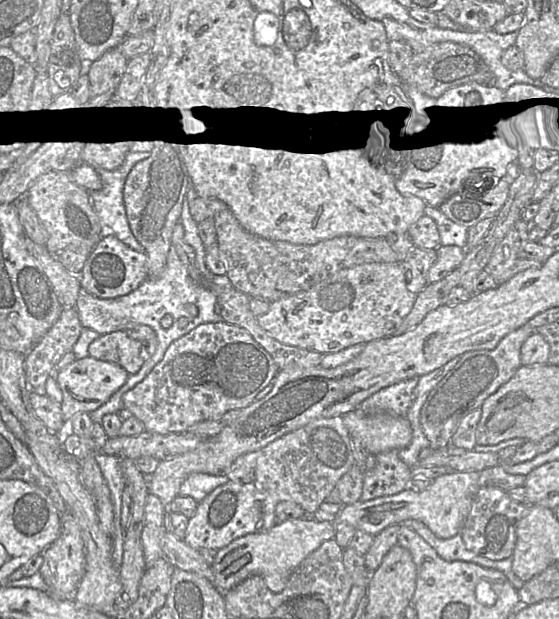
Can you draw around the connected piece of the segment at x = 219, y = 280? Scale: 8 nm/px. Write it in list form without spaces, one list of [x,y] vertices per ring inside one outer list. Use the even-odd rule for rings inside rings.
[[[186,196],[182,202],[180,222],[184,228],[183,240],[185,243],[193,247],[195,252],[196,264],[200,273],[203,275],[203,279],[205,279],[206,281],[212,281],[219,286],[224,286],[224,288],[233,287],[226,274],[216,275],[208,270],[205,264],[205,247],[198,234],[197,222],[194,221],[190,214]]]

